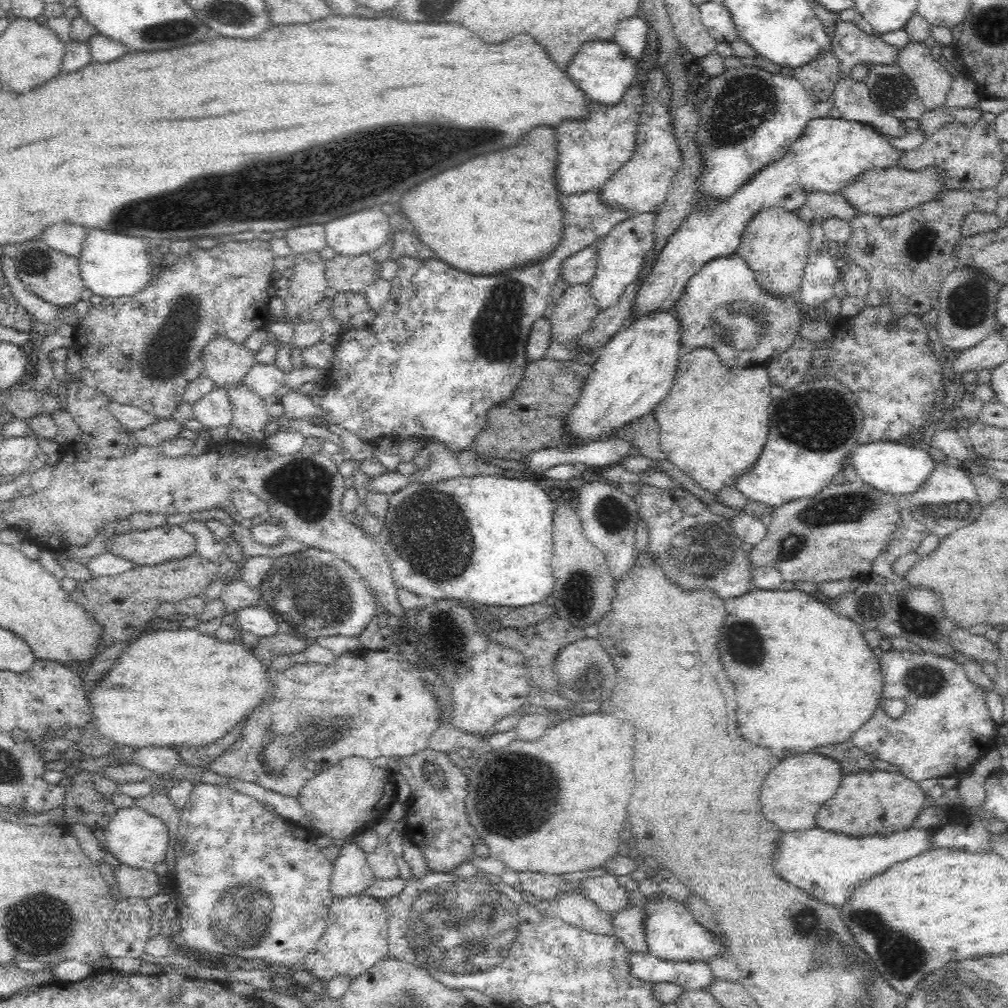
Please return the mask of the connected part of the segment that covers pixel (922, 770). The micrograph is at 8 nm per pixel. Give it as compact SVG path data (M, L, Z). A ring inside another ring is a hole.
M895 649L892 656L896 662L884 662L884 658L879 660L883 678L882 694L870 720L851 736L852 742L866 754L898 767L905 778L916 783L930 778L958 777L970 773L975 762L998 745L996 734L999 724L992 721L988 713L984 701L986 690L970 681L963 665L954 659L928 652L914 653ZM890 698L901 699L906 704L905 711L896 719L888 717L882 709L882 702Z

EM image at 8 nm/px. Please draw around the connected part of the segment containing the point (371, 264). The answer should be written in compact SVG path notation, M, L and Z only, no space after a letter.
M370 254L352 256L335 255L326 261L328 287L340 292L362 293L382 276L381 264Z

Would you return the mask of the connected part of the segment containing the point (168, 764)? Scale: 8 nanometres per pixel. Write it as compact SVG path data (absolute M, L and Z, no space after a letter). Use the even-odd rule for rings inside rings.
M169 746L135 749L131 760L152 773L168 776L181 764L180 754Z

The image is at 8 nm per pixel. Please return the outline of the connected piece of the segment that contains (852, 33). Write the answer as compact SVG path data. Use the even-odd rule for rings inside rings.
M838 20L832 38L833 52L842 68L842 76L851 74L851 70L860 63L896 65L898 49L885 43L877 34L867 34L854 23Z

